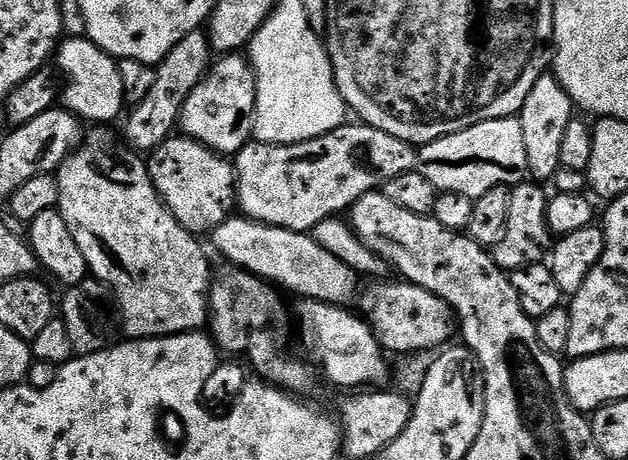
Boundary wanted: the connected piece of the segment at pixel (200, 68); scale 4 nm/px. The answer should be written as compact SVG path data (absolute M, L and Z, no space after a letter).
M202 29L188 33L184 41L177 43L163 57L161 63L157 64L156 81L152 84L148 97L144 97L144 101L133 104L129 112L130 124L126 127L126 135L130 138L129 146L135 152L149 153L158 144L175 134L182 117L182 106L184 101L188 101L188 93L192 93L196 85L200 85L200 81L206 76L207 71L211 70L211 67L210 40L207 32Z

